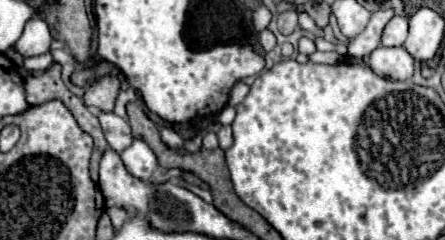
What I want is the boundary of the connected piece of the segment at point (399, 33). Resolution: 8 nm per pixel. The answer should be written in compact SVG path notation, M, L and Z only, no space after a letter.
M394 16L382 34L382 46L402 46L408 36L408 20L406 16Z

